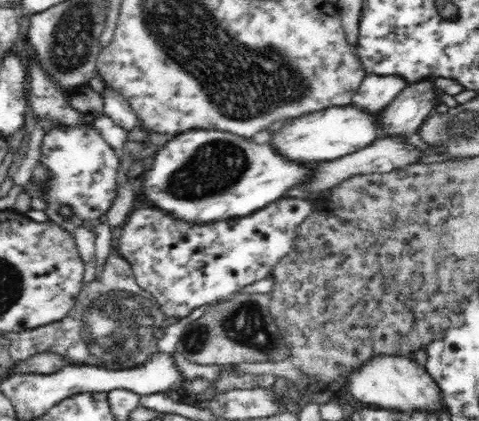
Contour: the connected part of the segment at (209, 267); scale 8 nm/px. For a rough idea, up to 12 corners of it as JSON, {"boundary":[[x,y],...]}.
{"boundary":[[314,200],[208,224],[139,208],[117,231],[179,321],[266,279]]}

